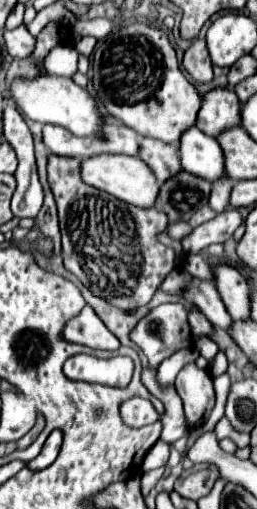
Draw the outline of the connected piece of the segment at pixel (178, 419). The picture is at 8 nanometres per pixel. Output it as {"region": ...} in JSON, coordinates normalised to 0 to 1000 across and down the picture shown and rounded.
{"region":[[[556,723],[549,735],[556,735],[556,743],[549,743],[556,754],[642,794],[642,813],[626,821],[634,845],[626,845],[619,864],[669,872],[735,849],[735,841],[720,833],[720,817],[712,817],[704,782],[673,758],[626,758],[611,750],[611,727],[603,723]]]}

